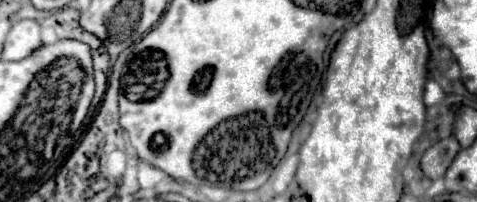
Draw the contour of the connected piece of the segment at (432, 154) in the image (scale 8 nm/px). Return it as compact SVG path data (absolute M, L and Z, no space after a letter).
M455 136L439 140L421 158L423 174L427 178L431 178L431 180L437 180L437 178L445 176L445 170L451 166L451 160L455 160L455 156L459 154L459 150L461 150L461 146L455 140Z

